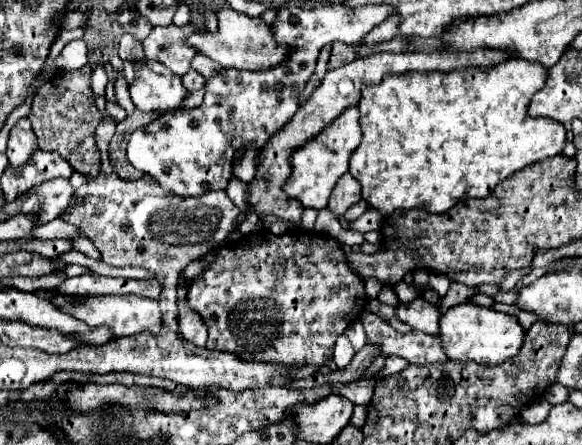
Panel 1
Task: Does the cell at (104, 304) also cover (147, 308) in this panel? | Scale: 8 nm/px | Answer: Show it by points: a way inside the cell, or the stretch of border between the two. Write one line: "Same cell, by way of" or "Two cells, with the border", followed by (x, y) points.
Same cell, by way of (126, 309)

